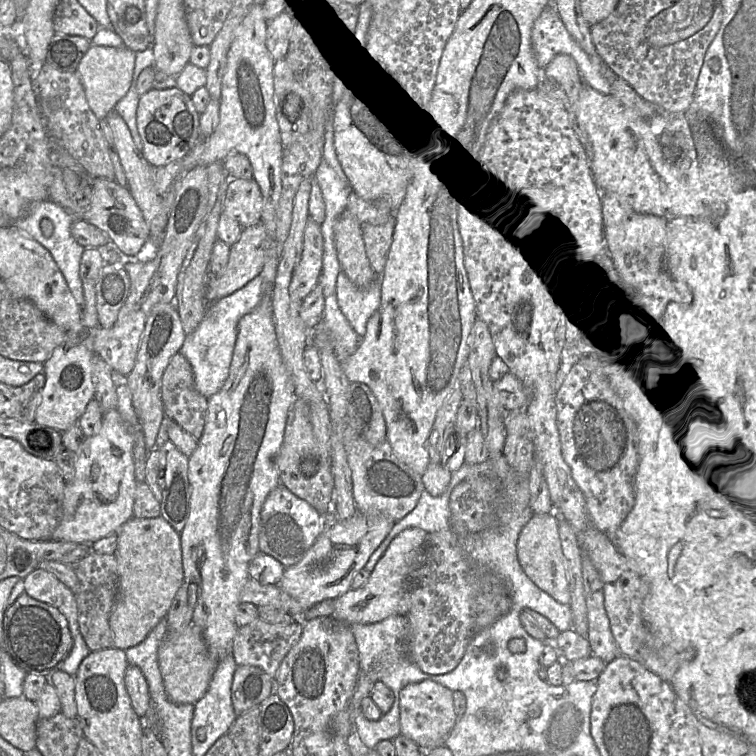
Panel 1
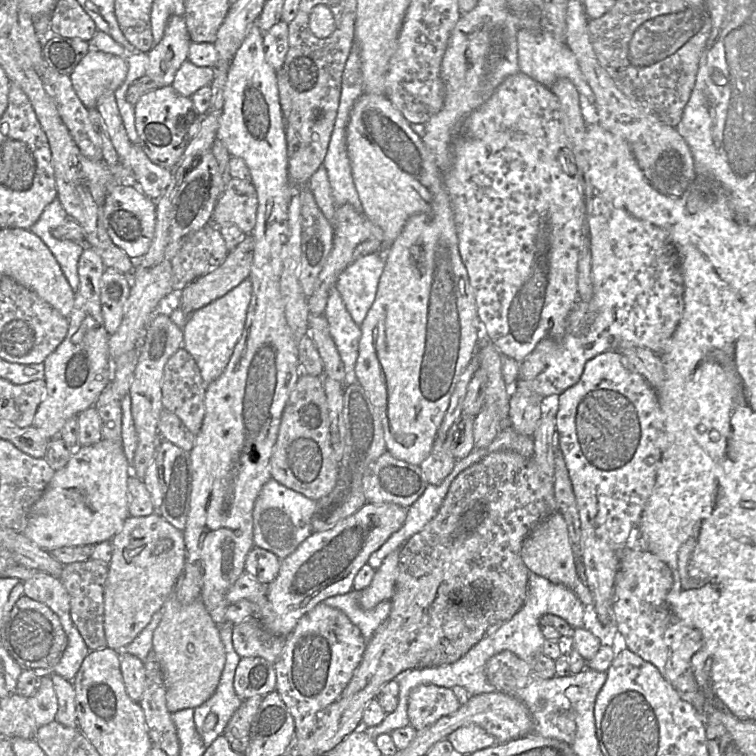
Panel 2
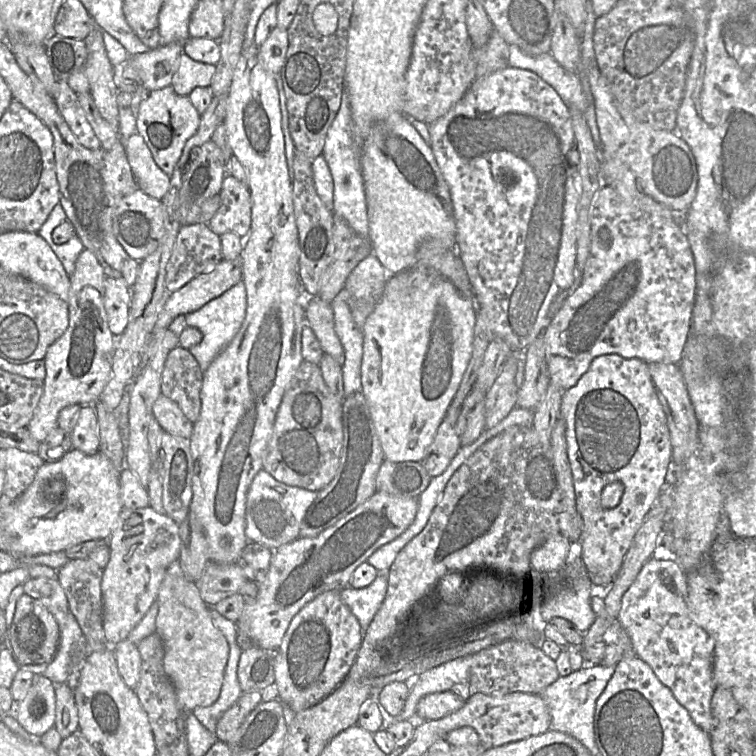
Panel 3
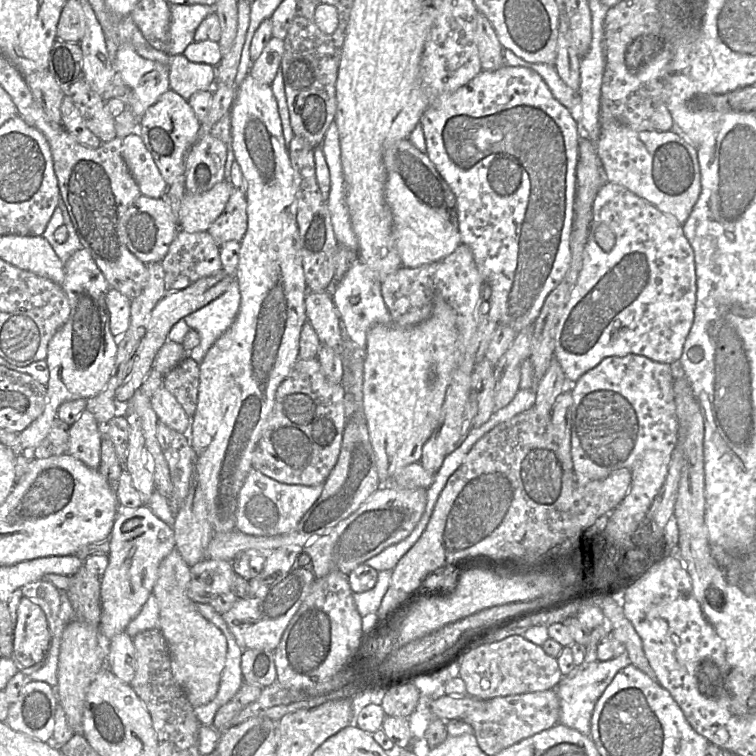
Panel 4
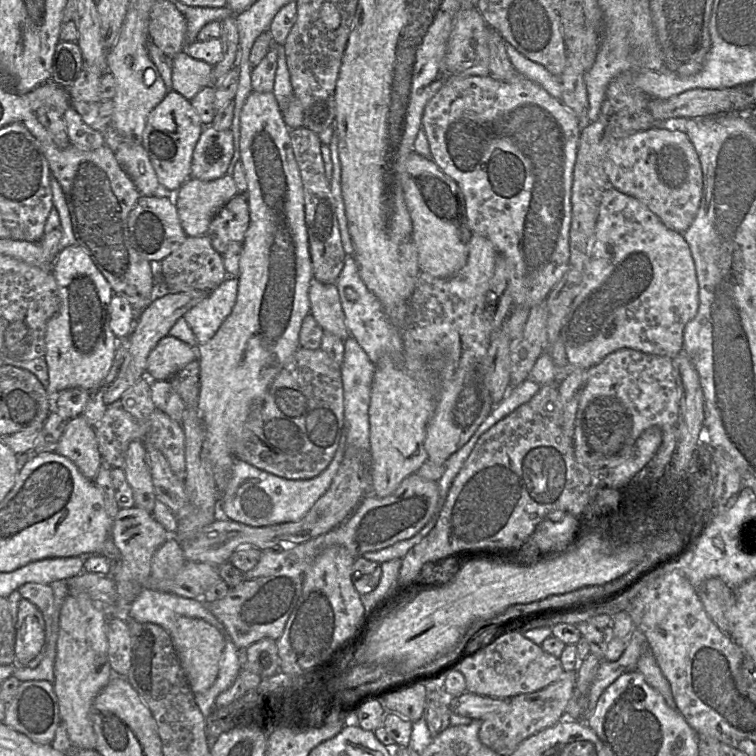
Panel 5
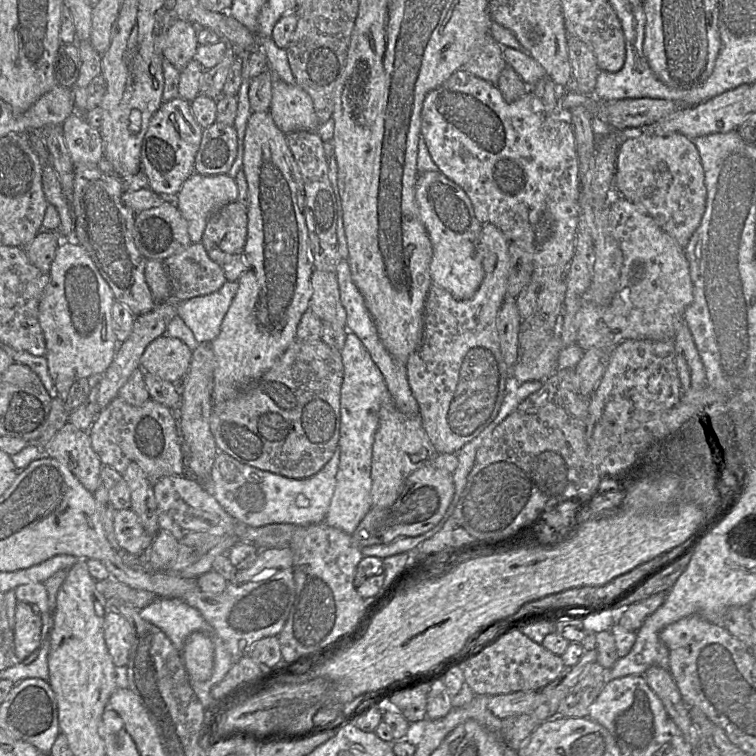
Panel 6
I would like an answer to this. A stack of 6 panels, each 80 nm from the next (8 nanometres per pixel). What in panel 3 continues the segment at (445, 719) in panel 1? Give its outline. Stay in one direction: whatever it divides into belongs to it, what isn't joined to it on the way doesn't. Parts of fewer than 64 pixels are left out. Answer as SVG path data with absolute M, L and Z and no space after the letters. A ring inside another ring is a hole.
M451 690L430 693L418 701L415 713L424 721L437 720L459 710L464 702Z

